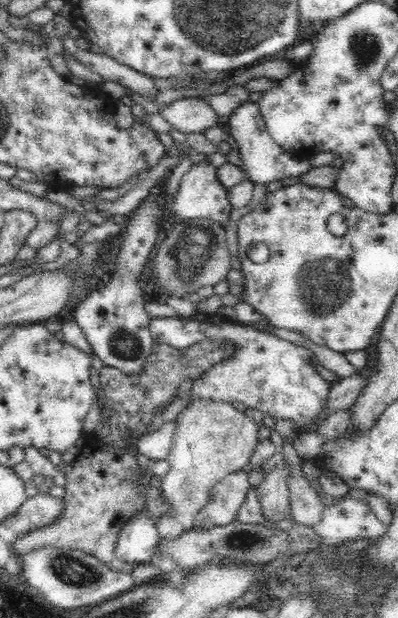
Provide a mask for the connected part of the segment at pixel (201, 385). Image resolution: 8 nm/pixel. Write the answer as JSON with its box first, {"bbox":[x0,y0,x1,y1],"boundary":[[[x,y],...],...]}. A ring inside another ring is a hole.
{"bbox":[149,316,331,433],"boundary":[[[209,316],[203,321],[197,320],[195,317],[153,317],[150,320],[149,328],[151,337],[153,337],[153,344],[161,343],[177,350],[183,350],[192,347],[194,344],[207,341],[225,341],[233,345],[234,354],[231,357],[227,357],[226,360],[211,366],[205,374],[193,381],[189,403],[201,402],[201,400],[219,401],[247,409],[257,409],[263,412],[264,416],[269,415],[275,421],[293,420],[299,426],[299,433],[322,412],[322,409],[326,408],[331,383],[323,380],[315,372],[314,363],[316,363],[316,360],[314,355],[303,346],[297,346],[281,339],[281,336],[255,328],[251,324],[238,321],[226,322],[222,318],[214,319],[211,317],[209,319]]]}

